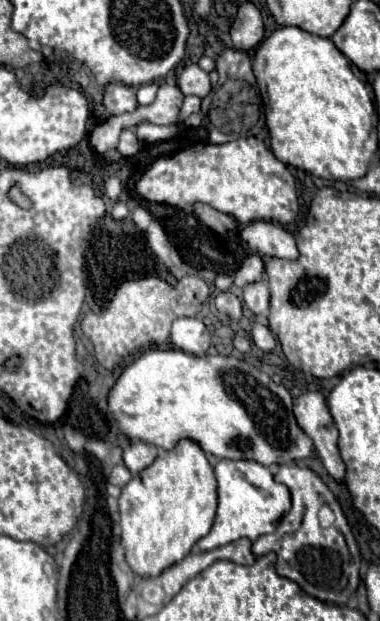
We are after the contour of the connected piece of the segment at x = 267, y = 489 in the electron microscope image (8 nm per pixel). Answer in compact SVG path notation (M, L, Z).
M219 460L215 466L217 478L217 518L211 532L197 542L199 550L213 550L239 538L257 540L263 534L275 532L281 516L291 508L291 494L285 484L275 482L267 466L255 460Z

